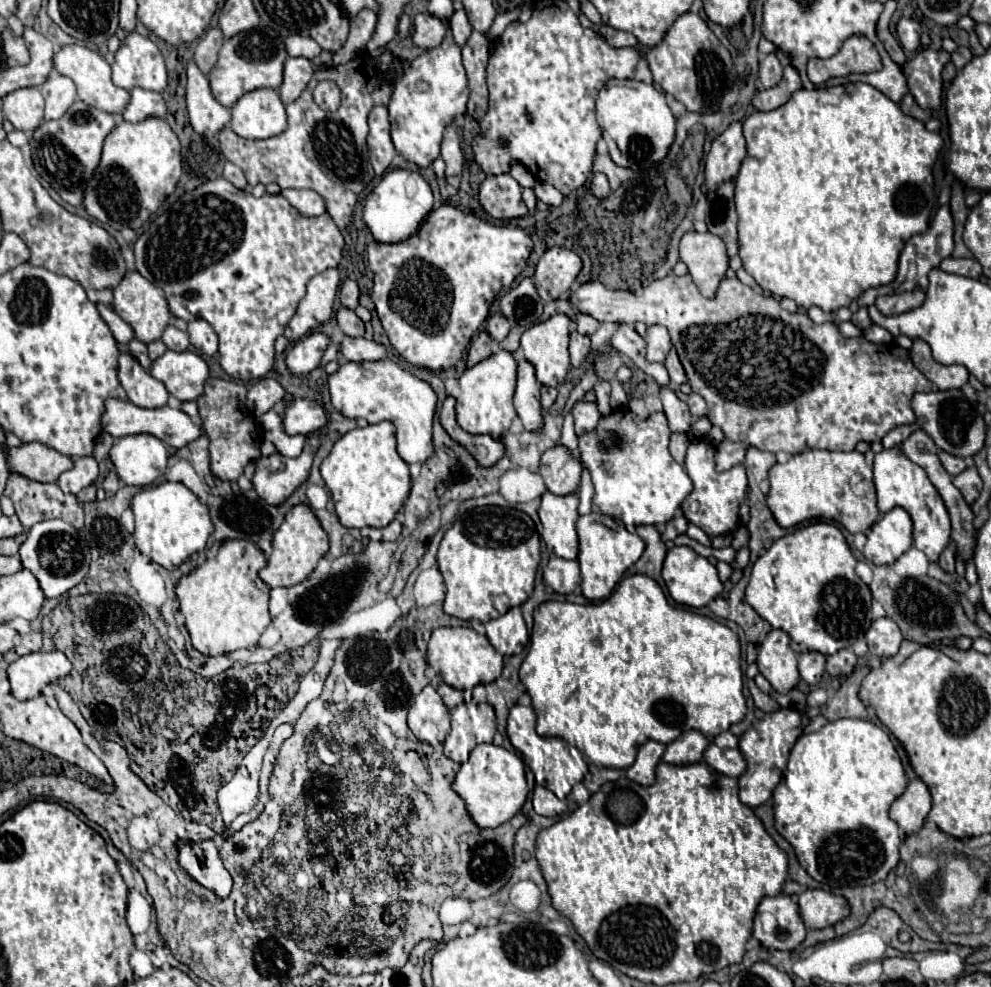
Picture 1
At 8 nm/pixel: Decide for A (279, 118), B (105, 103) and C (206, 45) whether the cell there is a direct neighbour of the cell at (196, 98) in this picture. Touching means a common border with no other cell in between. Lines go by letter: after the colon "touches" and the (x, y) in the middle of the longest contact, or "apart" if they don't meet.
A: touches (231, 117)
B: apart
C: touches (198, 67)

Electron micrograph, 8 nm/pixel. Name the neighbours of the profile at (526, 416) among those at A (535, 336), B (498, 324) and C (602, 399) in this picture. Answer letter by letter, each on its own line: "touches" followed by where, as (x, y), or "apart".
A: touches (533, 369)
B: apart
C: apart

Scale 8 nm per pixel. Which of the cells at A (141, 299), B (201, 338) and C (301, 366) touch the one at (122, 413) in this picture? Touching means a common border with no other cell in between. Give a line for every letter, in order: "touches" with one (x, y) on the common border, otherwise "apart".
A: apart
B: apart
C: apart

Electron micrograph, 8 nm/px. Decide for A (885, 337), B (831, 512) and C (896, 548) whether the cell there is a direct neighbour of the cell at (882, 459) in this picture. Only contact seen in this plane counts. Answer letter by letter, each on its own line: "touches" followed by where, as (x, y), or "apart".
A: apart
B: touches (875, 491)
C: touches (909, 517)

